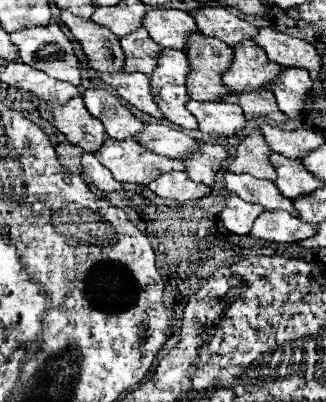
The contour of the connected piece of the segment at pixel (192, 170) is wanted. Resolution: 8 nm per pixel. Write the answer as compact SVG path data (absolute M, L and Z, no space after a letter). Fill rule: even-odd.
M197 142L199 148L195 148L195 152L191 152L191 156L181 158L183 164L187 164L185 174L201 184L213 186L215 182L215 172L219 170L219 166L223 164L223 160L227 158L227 152L223 146L219 144L211 144L211 142Z

